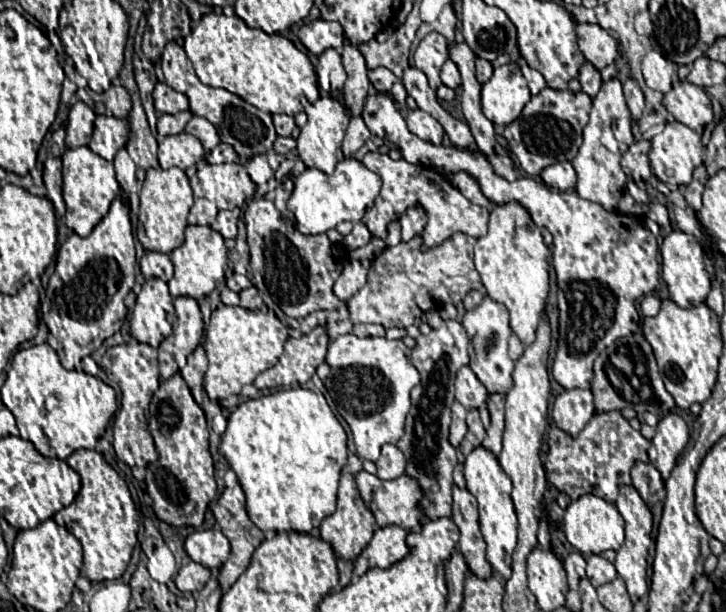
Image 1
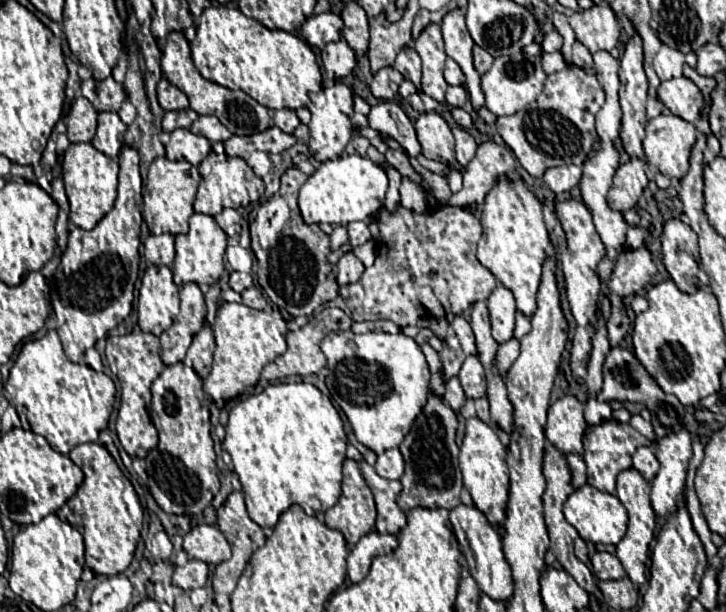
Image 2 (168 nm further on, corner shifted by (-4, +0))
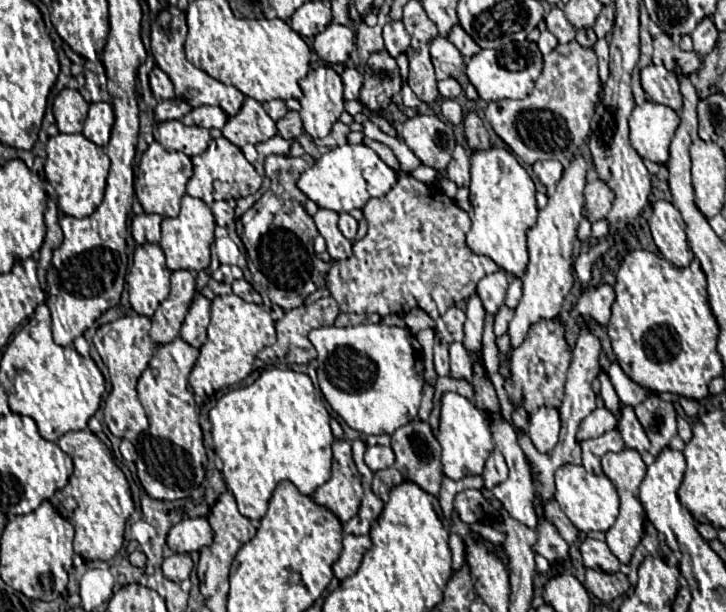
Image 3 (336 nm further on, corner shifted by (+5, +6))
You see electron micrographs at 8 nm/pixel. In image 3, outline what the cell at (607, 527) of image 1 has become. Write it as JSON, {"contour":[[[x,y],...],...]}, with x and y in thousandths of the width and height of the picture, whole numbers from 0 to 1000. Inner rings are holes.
{"contour":[[[778,758],[764,771],[764,817],[770,820],[773,833],[778,843],[787,850],[787,856],[800,866],[800,869],[814,869],[814,866],[828,866],[836,869],[853,840],[853,810],[847,794],[836,778],[820,778],[809,775],[803,761],[792,758]]]}

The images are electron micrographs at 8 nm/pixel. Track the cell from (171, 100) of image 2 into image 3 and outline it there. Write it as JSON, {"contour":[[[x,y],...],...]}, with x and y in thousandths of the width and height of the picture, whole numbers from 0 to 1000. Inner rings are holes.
{"contour":[[[211,111],[208,121],[205,121],[205,134],[208,134],[208,147],[211,147],[211,157],[216,163],[236,163],[241,160],[241,150],[238,150],[238,137],[233,131],[233,124],[222,114],[222,111]]]}

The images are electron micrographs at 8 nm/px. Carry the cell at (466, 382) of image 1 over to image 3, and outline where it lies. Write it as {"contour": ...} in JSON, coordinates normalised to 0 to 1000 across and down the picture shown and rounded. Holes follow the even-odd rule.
{"contour":[[[624,559],[618,569],[621,578],[621,618],[646,621],[652,614],[652,588],[635,559]]]}

